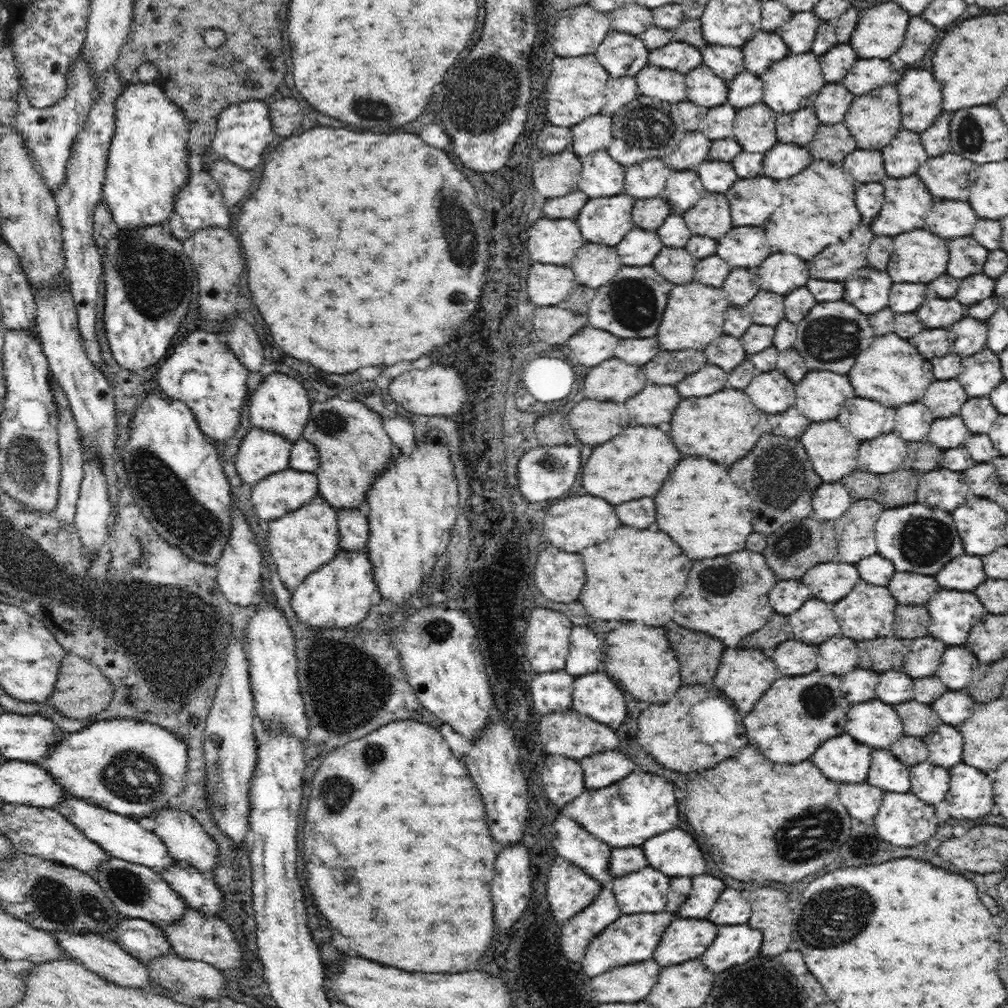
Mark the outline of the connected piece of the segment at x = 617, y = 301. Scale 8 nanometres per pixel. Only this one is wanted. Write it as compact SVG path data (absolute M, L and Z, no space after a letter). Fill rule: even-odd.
M622 265L608 284L595 289L586 322L621 339L656 337L673 286L653 266Z

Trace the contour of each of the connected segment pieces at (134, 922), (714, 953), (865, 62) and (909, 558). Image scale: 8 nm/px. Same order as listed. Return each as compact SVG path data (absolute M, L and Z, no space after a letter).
M120 918L112 935L128 954L146 964L153 958L172 953L173 950L163 929L143 918Z
M722 926L716 940L704 952L704 964L712 972L722 972L730 966L744 964L760 952L763 934L761 930L742 926Z
M860 58L848 70L842 84L855 96L872 93L886 84L897 84L897 69L889 59Z
M918 502L884 509L873 532L878 554L891 560L897 572L934 576L952 558L958 558L960 552L964 552L953 514Z

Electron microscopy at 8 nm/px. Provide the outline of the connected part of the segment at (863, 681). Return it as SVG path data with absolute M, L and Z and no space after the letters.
M856 667L848 672L842 680L842 692L846 694L846 698L850 702L859 703L869 701L870 698L875 698L875 688L878 686L879 674L874 670L866 670L861 667Z

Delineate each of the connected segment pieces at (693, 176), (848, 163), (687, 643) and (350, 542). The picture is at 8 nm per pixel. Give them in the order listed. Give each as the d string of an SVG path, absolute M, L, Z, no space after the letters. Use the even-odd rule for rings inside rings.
M686 169L681 171L673 171L671 173L666 181L662 196L669 202L672 212L682 215L697 204L704 191L704 185L702 184L697 171Z
M856 148L842 161L858 182L878 182L886 177L881 150Z
M668 622L666 632L682 666L682 682L714 688L713 678L725 644L718 637L682 628L676 622Z
M344 508L337 509L337 522L339 524L339 546L344 551L366 551L368 536L369 536L369 522L367 517L358 508Z

